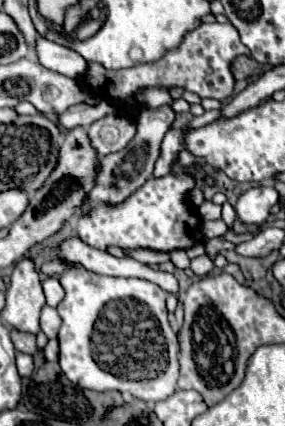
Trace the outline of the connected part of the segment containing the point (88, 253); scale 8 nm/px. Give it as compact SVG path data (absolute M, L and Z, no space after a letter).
M70 236L58 244L58 258L68 264L80 264L84 270L106 274L106 276L134 276L158 284L162 290L174 294L178 300L178 280L162 270L154 270L132 258L114 258L102 250L84 244L80 238Z

